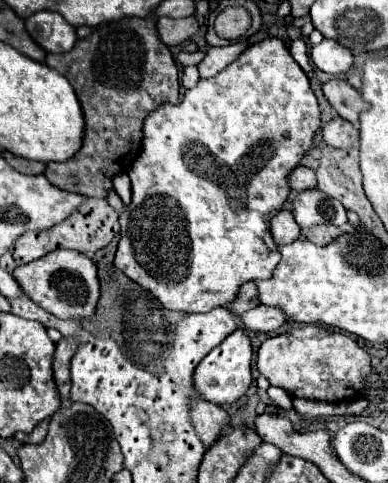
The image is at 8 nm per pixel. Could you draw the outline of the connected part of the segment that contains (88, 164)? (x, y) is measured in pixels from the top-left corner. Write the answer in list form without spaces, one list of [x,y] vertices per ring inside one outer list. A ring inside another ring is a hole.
[[[129,17],[95,27],[93,33],[85,39],[79,39],[71,51],[49,53],[45,63],[69,79],[85,117],[85,135],[81,149],[65,163],[47,163],[45,177],[51,185],[61,187],[63,191],[73,191],[87,197],[105,197],[113,187],[113,177],[117,173],[129,171],[131,163],[139,155],[145,117],[163,103],[179,103],[179,81],[173,55],[169,47],[159,41],[153,17]]]

